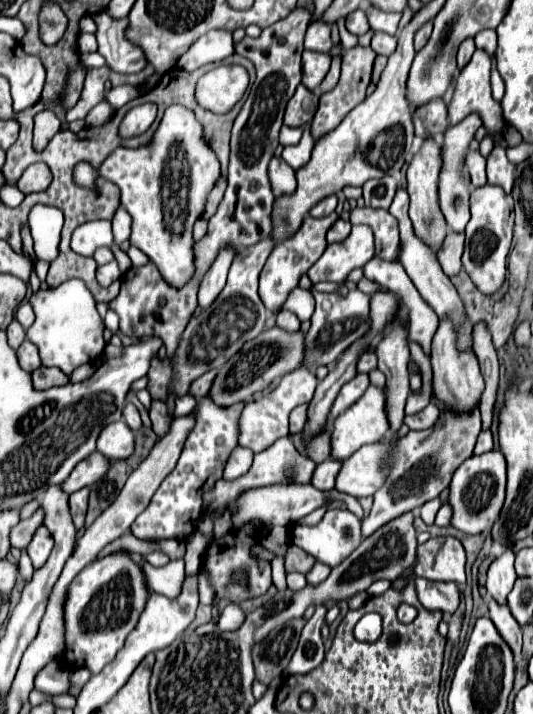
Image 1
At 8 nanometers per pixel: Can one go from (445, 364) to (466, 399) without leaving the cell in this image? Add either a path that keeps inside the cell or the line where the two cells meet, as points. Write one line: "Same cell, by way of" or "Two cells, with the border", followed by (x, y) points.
Same cell, by way of (453, 382)

